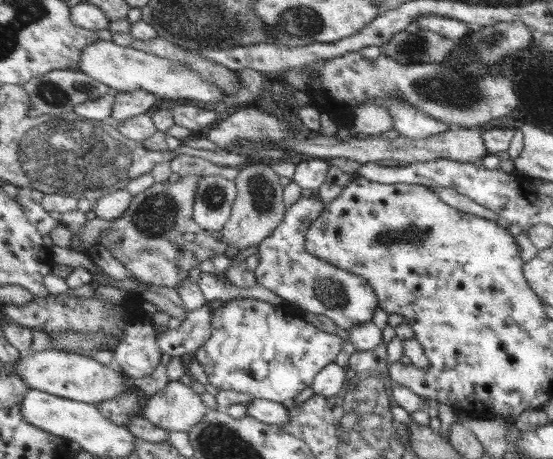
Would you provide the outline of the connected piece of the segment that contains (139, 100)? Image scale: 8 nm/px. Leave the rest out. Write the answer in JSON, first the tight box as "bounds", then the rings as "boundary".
{"bounds":[114,88,159,123],"boundary":[[[142,88],[134,91],[119,91],[114,107],[114,123],[150,112],[159,96]]]}

